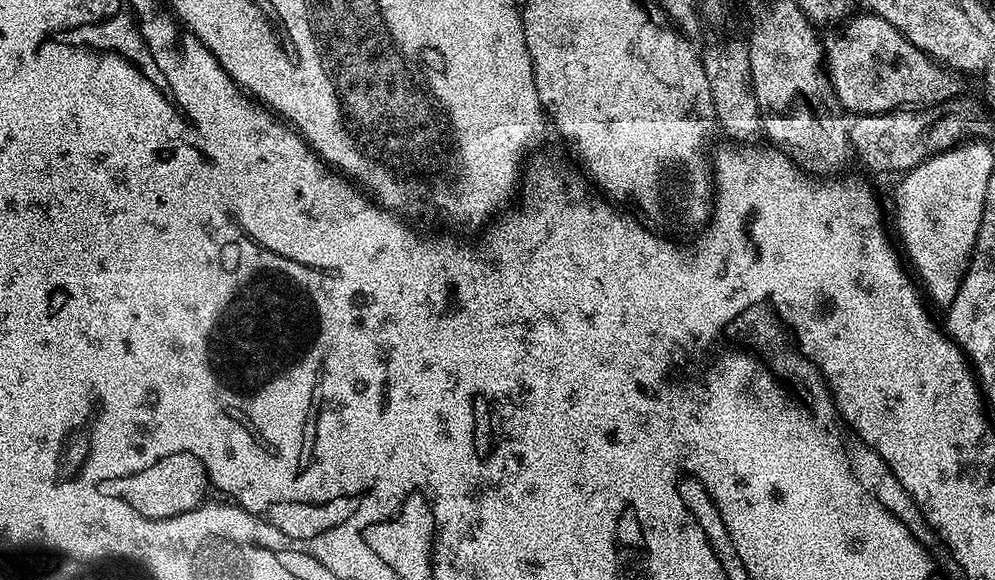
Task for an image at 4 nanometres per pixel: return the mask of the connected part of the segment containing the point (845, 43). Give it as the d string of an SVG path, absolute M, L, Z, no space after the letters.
M875 14L867 15L853 15L839 29L841 32L826 44L826 71L845 113L878 116L881 112L937 108L940 104L957 99L963 93L960 92L964 88L963 82L960 81L963 79L959 75L953 74L943 64L936 63L918 46L911 44L894 25L886 22L886 18Z

